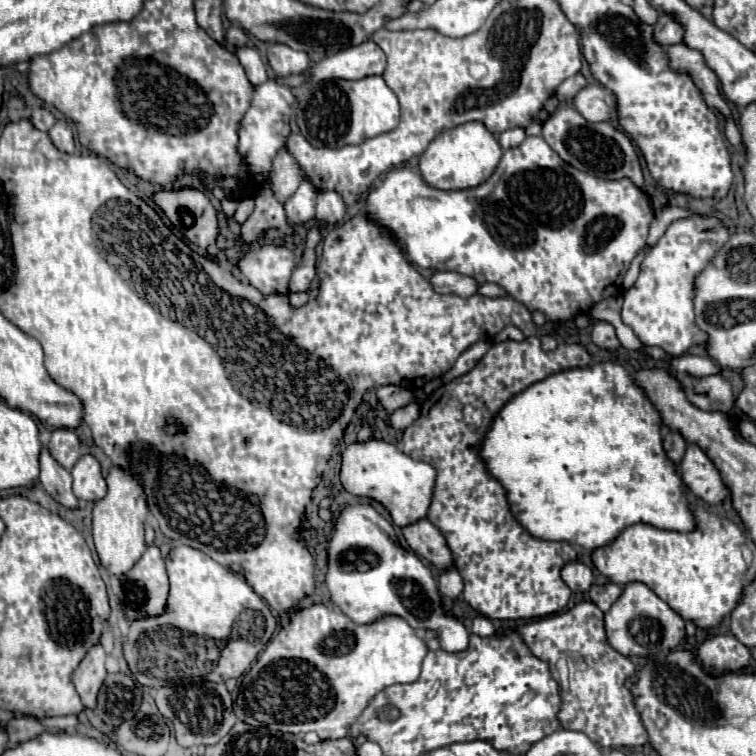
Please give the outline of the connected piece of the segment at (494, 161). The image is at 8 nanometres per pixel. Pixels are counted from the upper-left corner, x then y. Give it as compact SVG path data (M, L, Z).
M466 122L450 132L436 136L426 152L422 152L418 168L426 184L438 190L466 190L486 182L496 170L502 158L502 148L494 134L490 134L480 122Z

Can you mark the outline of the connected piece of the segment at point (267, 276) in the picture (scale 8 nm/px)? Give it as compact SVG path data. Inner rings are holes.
M254 246L256 250L246 252L238 270L248 282L258 288L262 294L270 292L288 292L288 280L296 268L296 256L286 246Z

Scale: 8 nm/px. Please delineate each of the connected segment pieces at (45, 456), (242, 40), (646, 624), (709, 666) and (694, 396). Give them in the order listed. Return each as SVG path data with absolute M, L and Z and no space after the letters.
M42 446L42 452L40 452L40 484L62 506L68 506L68 508L78 506L78 500L72 494L72 476L70 476L70 472L64 470L50 456L46 446Z
M230 26L228 32L226 32L226 40L228 40L232 46L246 46L248 36L244 34L242 28L238 28L238 26Z
M632 582L624 588L622 596L604 614L604 628L608 644L624 656L648 656L668 652L684 638L684 620L646 584Z
M732 634L710 636L698 648L702 666L712 674L738 672L750 660L750 648L738 642Z
M676 374L680 380L686 398L698 406L700 410L718 410L718 412L728 412L734 404L734 394L732 386L724 376L688 376L688 374Z

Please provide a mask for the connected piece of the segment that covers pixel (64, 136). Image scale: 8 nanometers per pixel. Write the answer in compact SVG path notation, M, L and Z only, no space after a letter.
M58 120L58 122L48 130L48 136L50 136L52 144L54 144L58 150L68 152L68 154L74 152L74 136L72 136L72 128L68 126L68 122Z

